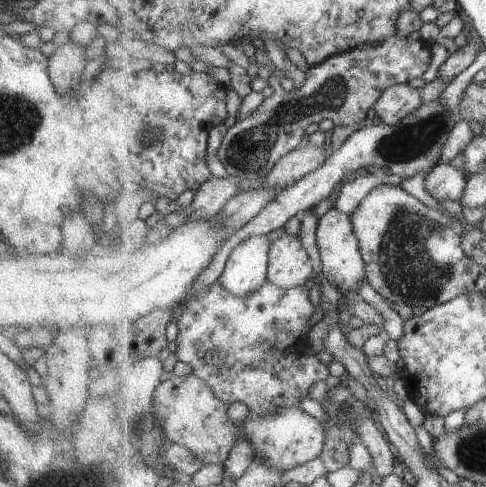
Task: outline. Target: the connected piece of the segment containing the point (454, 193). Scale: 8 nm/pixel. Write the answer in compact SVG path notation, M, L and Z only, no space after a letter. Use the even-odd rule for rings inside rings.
M438 163L425 176L425 190L435 199L441 201L461 201L468 184L467 174L453 164Z

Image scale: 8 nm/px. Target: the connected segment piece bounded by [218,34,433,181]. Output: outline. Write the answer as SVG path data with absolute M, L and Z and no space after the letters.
M403 35L389 36L381 44L361 44L355 50L341 52L327 58L319 66L309 67L301 88L283 90L267 52L256 53L255 62L269 66L269 76L264 84L273 90L268 98L247 117L237 121L223 137L218 158L227 174L235 180L265 178L281 158L269 158L269 147L276 140L281 146L298 147L307 126L330 119L334 127L353 129L367 122L367 112L391 86L405 84L413 78L421 78L431 64L431 47L423 40L409 40Z

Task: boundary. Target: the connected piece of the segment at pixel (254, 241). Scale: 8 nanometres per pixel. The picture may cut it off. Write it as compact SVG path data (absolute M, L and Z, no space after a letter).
M253 236L231 251L219 284L233 296L251 296L268 282L271 236Z

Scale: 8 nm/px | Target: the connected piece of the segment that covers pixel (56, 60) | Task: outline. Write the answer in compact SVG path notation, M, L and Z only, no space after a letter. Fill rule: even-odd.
M65 42L57 50L53 50L51 56L48 56L47 76L59 94L69 92L71 88L75 90L75 86L85 77L86 72L83 70L85 54L83 52L85 52L83 46Z

